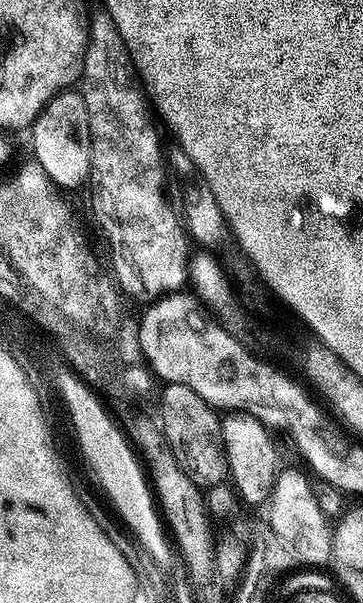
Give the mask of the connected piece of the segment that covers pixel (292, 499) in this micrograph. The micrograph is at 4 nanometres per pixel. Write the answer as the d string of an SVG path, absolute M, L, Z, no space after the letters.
M284 465L276 472L272 497L266 509L270 513L268 523L274 533L278 533L280 536L281 544L293 545L295 556L304 556L304 559L310 559L310 568L318 569L323 563L331 564L333 562L334 527L319 507L317 492L314 490L314 483L309 472L303 466L300 467Z

